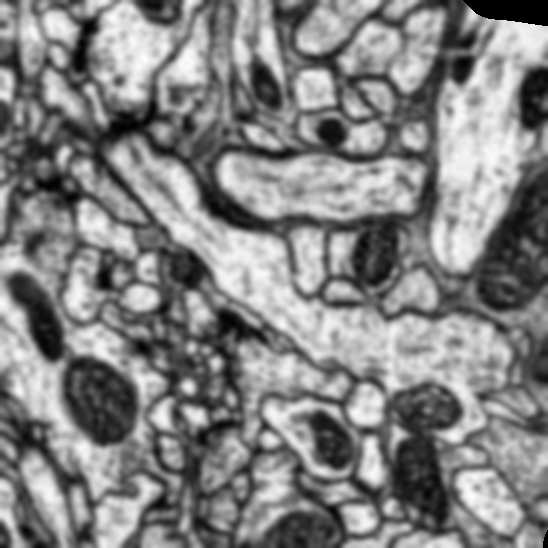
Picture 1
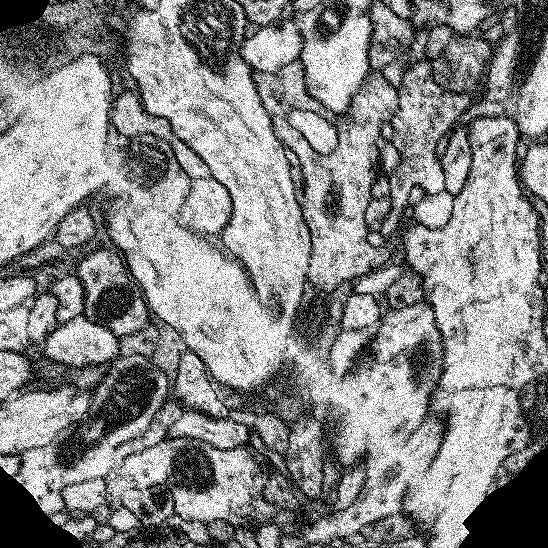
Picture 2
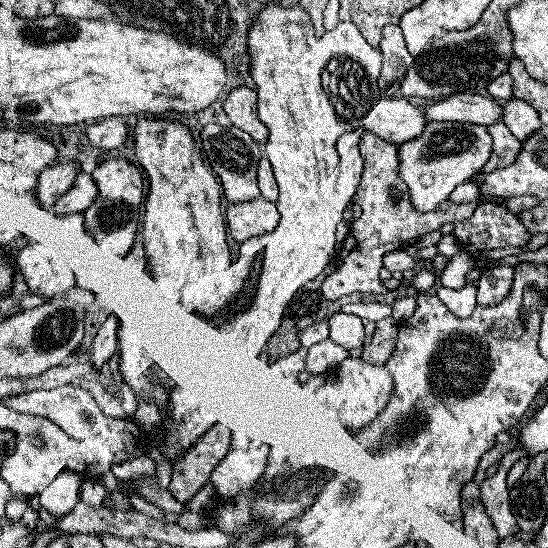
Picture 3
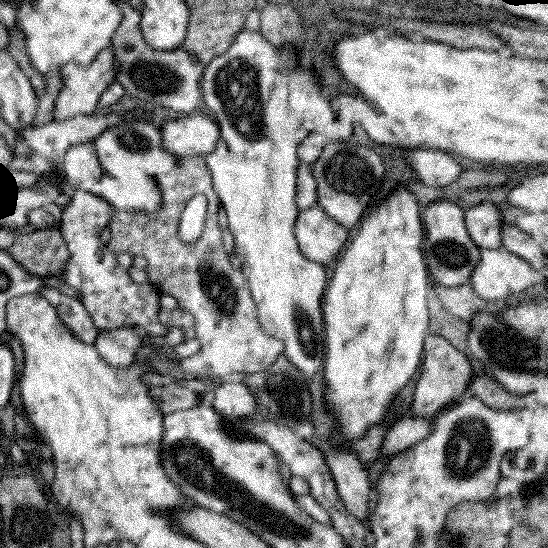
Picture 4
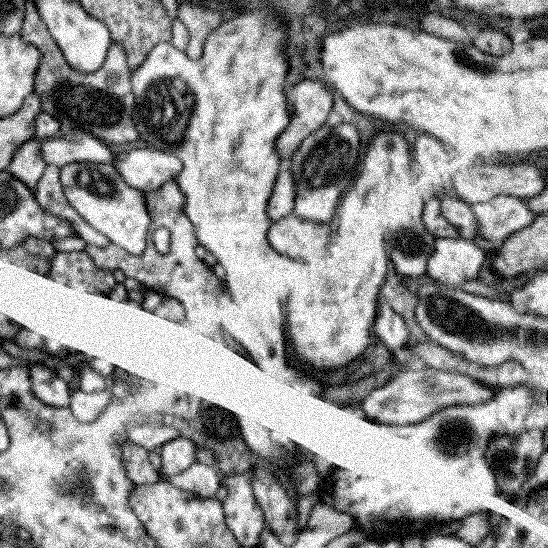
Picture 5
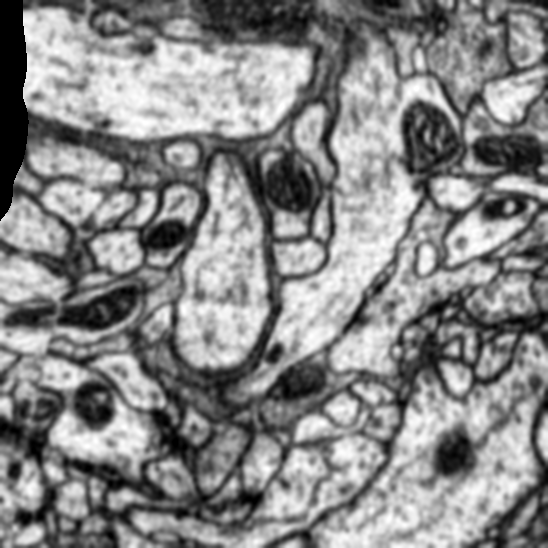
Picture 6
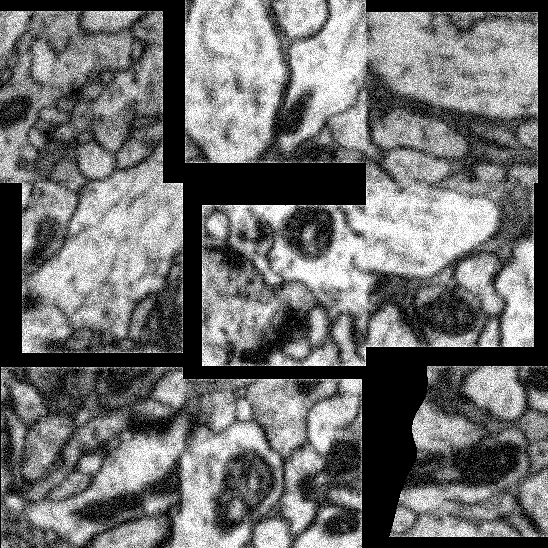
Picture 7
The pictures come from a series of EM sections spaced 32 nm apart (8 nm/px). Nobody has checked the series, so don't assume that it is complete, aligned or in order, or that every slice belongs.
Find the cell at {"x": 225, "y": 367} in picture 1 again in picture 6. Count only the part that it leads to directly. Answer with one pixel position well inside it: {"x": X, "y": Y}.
{"x": 414, "y": 332}

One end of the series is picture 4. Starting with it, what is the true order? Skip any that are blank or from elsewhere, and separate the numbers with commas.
4, 7, 2, 6, 5, 3, 1

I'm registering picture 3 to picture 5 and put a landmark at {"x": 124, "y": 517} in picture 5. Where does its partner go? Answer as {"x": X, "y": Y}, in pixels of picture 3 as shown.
{"x": 400, "y": 407}

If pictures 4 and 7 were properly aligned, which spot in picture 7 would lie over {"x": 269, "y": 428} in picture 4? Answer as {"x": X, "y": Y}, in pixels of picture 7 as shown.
{"x": 131, "y": 412}

